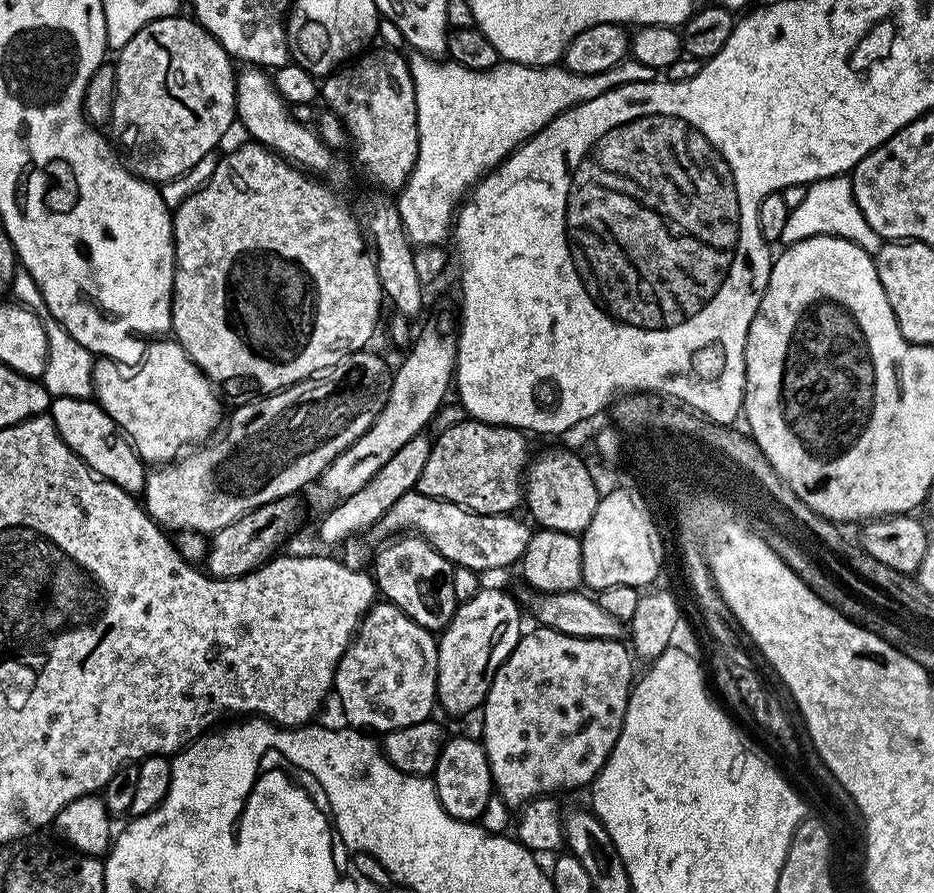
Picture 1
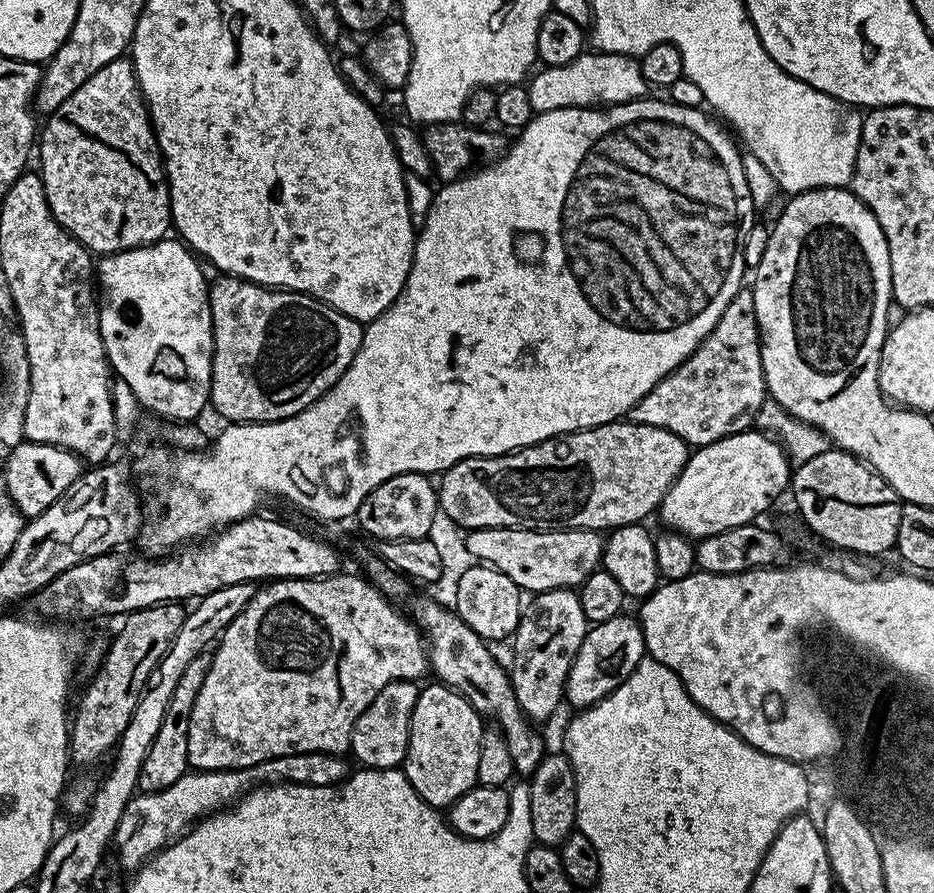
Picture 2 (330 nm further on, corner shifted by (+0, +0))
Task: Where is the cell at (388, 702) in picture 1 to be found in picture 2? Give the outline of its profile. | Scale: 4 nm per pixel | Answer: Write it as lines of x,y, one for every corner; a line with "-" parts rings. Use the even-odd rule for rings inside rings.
391,680
354,722
351,755
356,755
365,768
400,768
408,753
410,718
420,688
410,680

